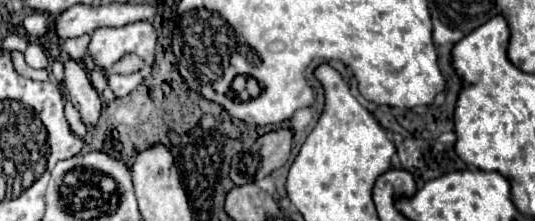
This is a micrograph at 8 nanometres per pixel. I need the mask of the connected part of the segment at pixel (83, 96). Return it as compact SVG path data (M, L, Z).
M75 60L65 62L65 86L73 106L79 110L85 126L95 126L101 116L101 100L89 82L85 66Z

